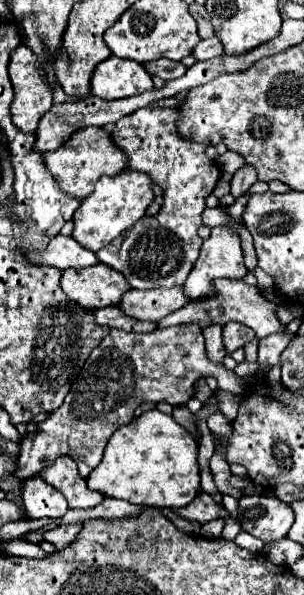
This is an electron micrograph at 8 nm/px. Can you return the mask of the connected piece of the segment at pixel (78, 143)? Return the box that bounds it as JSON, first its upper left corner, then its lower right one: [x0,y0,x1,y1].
[44,127,128,199]

